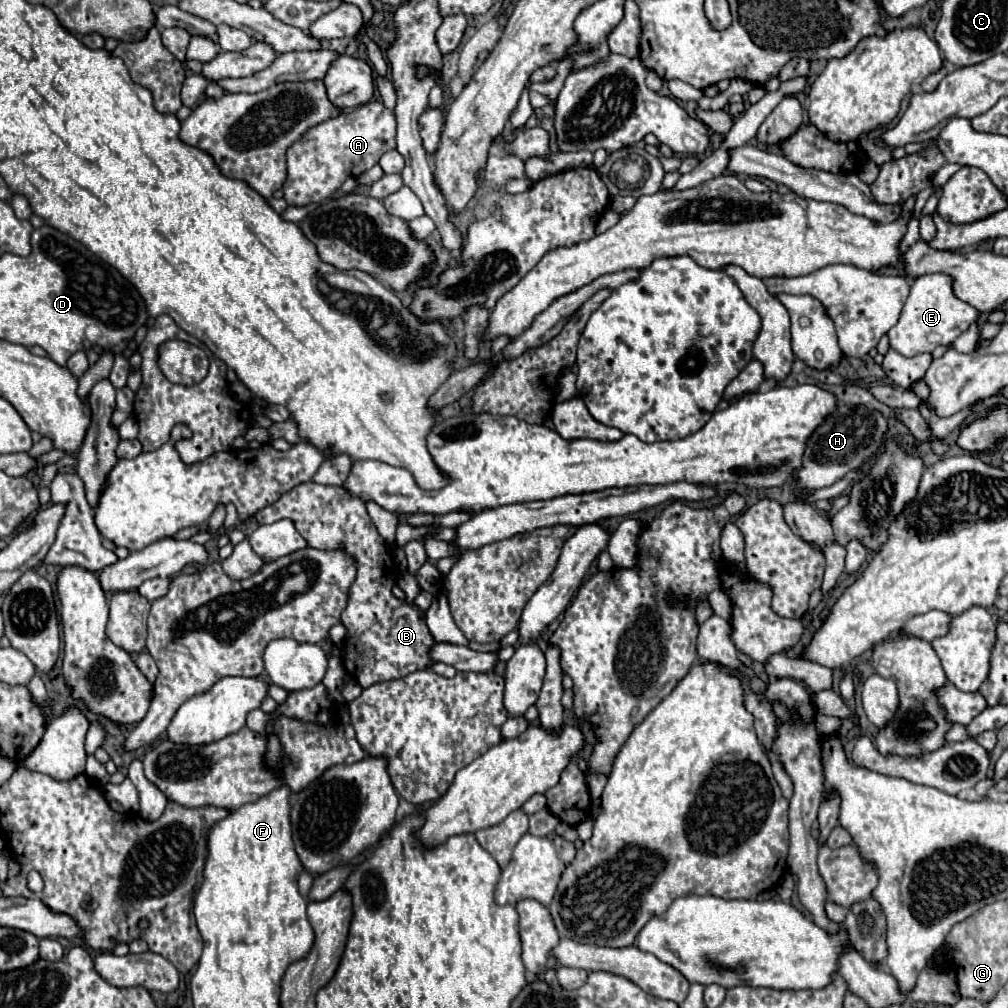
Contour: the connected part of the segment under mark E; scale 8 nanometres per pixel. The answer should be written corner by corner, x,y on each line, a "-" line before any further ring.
925,274
913,280
911,292
903,306
899,322
887,332
889,344
903,356
917,356
921,352
933,352
939,344
953,344
953,340
975,322
979,312
955,298
951,290
951,278
945,274

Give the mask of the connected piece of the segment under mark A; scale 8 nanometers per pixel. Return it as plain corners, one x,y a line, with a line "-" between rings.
371,100
355,110
341,112
339,116
311,126
287,150
287,180
283,184
285,202
289,206
321,204
351,176
361,176
373,168
379,158
395,148
395,114
383,102

